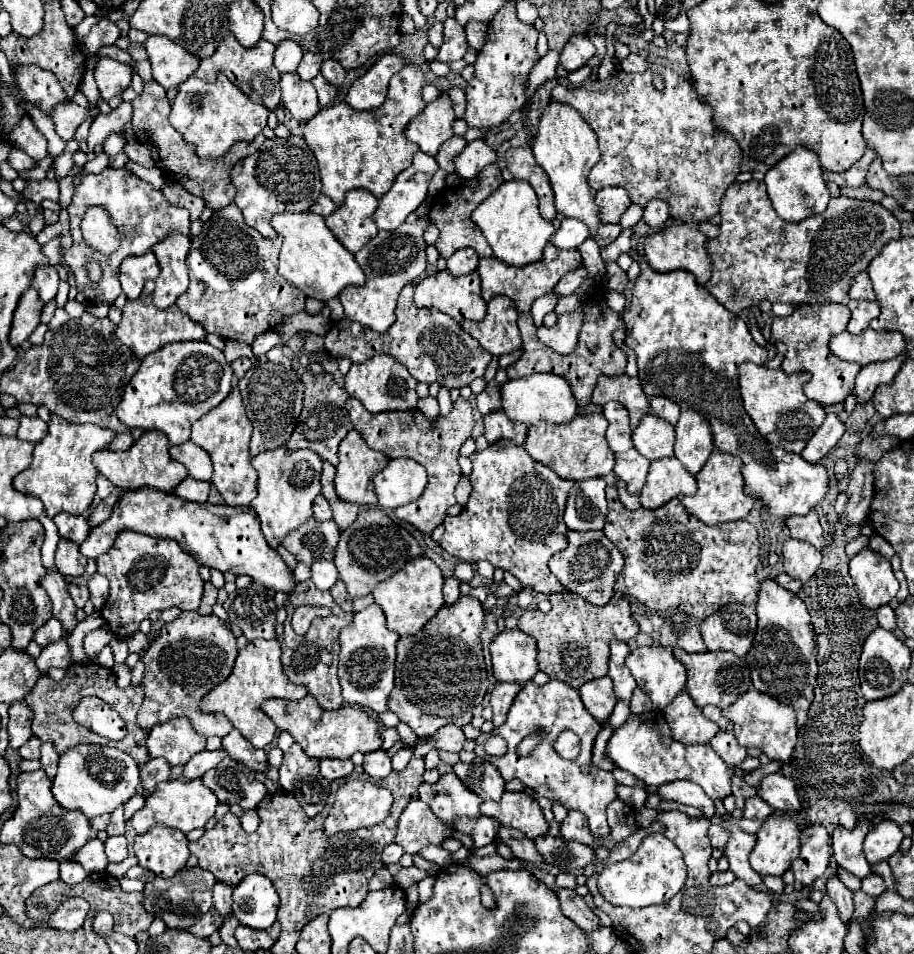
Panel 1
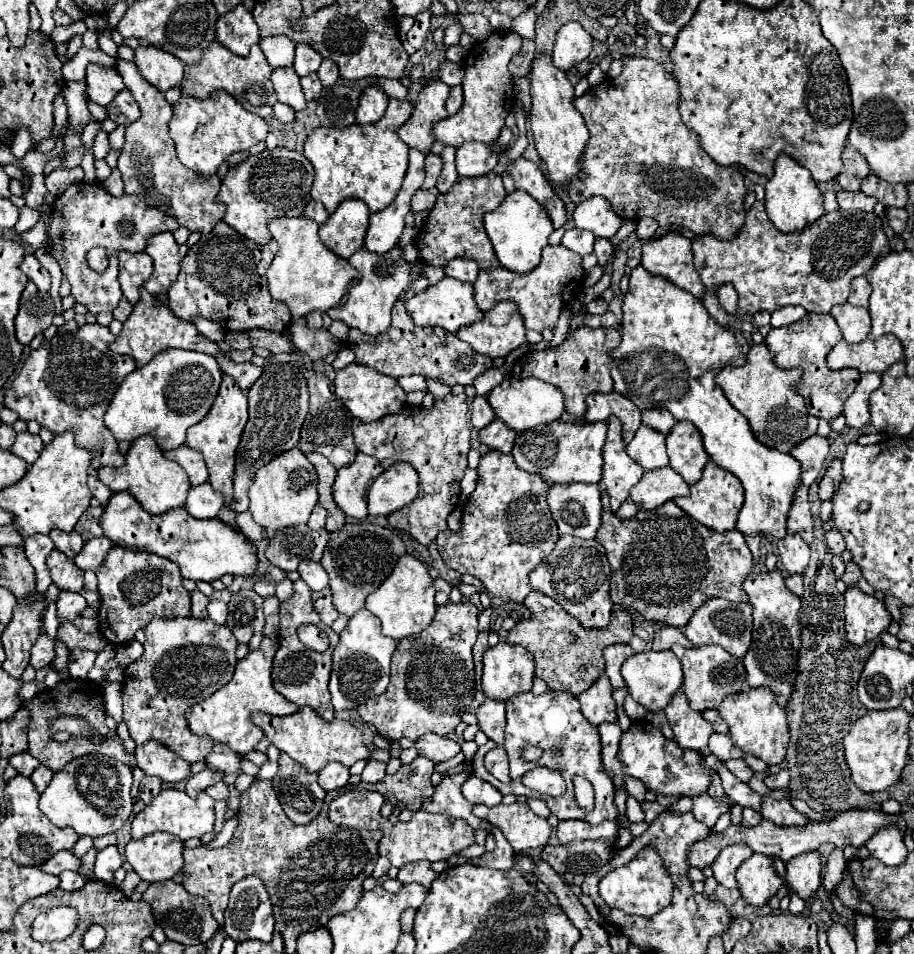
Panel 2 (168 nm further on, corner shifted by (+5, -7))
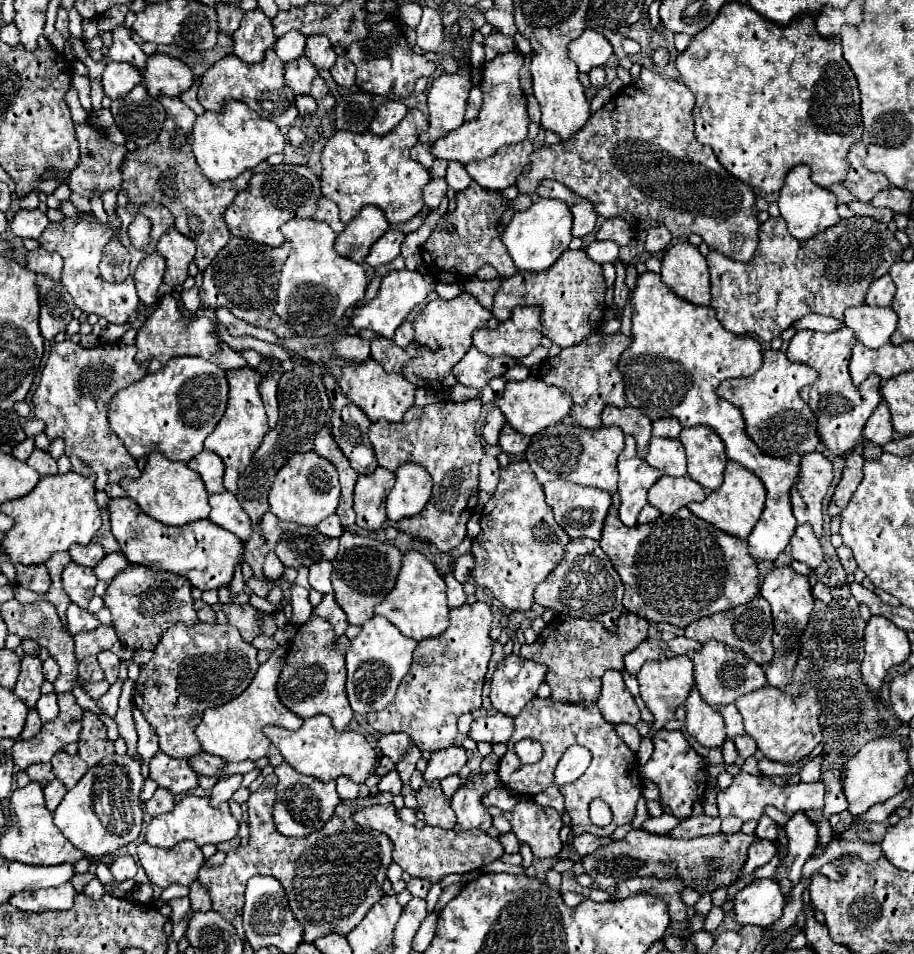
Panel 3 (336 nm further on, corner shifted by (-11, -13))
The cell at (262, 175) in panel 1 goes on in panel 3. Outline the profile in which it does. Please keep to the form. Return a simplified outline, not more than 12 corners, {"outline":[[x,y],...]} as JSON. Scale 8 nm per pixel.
{"outline":[[282,163],[254,173],[226,209],[232,235],[278,247],[312,219],[320,177]]}

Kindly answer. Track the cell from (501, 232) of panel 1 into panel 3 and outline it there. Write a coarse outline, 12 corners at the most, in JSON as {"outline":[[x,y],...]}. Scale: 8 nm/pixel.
{"outline":[[564,201],[516,211],[502,241],[518,271],[546,271],[572,241]]}

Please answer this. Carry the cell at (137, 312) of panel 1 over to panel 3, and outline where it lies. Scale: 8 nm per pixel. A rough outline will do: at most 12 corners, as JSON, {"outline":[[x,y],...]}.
{"outline":[[172,295],[136,335],[148,371],[196,355],[226,371],[248,365],[214,337],[206,317],[184,317]]}

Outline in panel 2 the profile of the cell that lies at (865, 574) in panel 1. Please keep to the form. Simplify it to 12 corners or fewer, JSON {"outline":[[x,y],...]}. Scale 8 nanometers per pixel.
{"outline":[[846,591],[846,637],[860,647],[892,623],[884,603]]}

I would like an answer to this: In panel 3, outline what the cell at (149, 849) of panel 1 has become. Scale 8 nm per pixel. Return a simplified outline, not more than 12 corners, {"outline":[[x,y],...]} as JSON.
{"outline":[[192,841],[162,849],[138,845],[148,879],[160,889],[192,885],[204,861]]}

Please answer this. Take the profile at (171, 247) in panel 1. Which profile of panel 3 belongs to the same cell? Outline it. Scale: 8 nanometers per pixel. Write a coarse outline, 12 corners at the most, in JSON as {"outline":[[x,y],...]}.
{"outline":[[176,229],[160,237],[164,283],[182,285],[196,255],[192,239]]}

